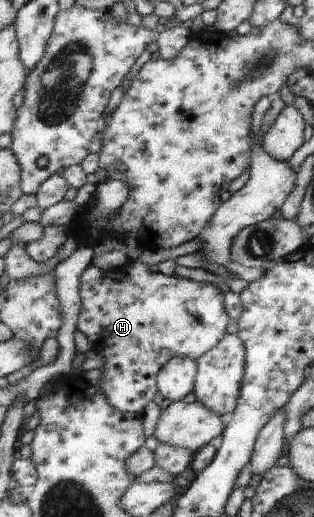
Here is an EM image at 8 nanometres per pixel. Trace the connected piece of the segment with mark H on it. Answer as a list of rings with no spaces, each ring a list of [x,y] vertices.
[[[134,261],[114,271],[104,271],[91,265],[81,277],[81,298],[83,304],[77,329],[88,337],[92,350],[104,357],[104,365],[100,368],[103,377],[98,385],[105,391],[110,403],[123,412],[141,414],[148,401],[152,401],[159,392],[157,377],[162,366],[178,356],[190,356],[195,360],[202,358],[225,338],[231,322],[225,295],[216,285],[153,273],[149,265]]]

